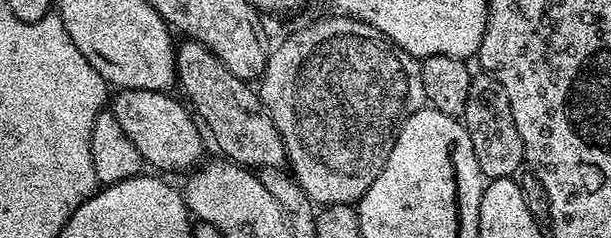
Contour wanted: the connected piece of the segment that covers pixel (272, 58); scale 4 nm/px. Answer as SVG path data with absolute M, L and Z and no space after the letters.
M331 16L335 18L319 18L312 26L307 26L304 30L299 30L296 34L291 34L279 47L272 49L267 56L267 67L263 77L257 86L257 93L263 106L267 109L267 115L273 120L277 132L283 138L283 146L287 150L287 162L290 173L301 184L301 188L311 197L311 201L316 204L345 204L346 202L355 204L360 198L365 196L369 184L381 176L385 164L389 160L389 152L393 152L395 141L399 135L399 129L417 111L424 109L427 97L425 88L421 84L421 62L414 58L409 52L405 52L396 42L390 42L386 36L377 28L373 28L368 22L362 22L356 18L346 16Z

